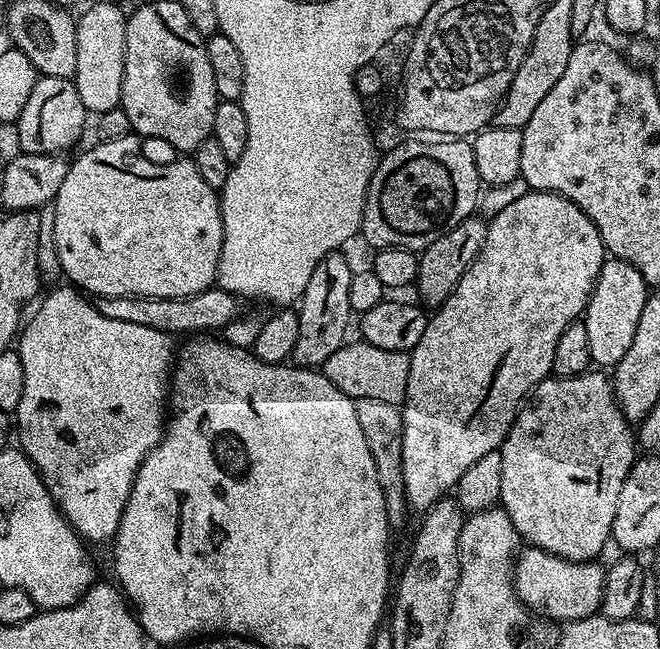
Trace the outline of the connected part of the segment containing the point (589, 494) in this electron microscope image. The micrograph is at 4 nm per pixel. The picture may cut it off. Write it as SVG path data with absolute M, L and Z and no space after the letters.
M589 370L580 372L577 376L549 375L540 381L532 389L527 397L526 403L517 411L516 420L508 437L500 445L499 451L502 454L502 494L500 504L508 513L510 522L514 522L516 533L520 535L521 541L527 542L533 548L541 548L550 554L562 557L563 560L591 560L595 561L596 556L604 547L609 547L612 538L612 527L614 526L614 514L618 510L618 494L622 494L622 482L626 482L626 474L630 474L630 466L638 458L638 440L634 435L633 425L624 417L620 404L616 400L616 392L612 389L612 381L607 375L604 376L600 370Z

